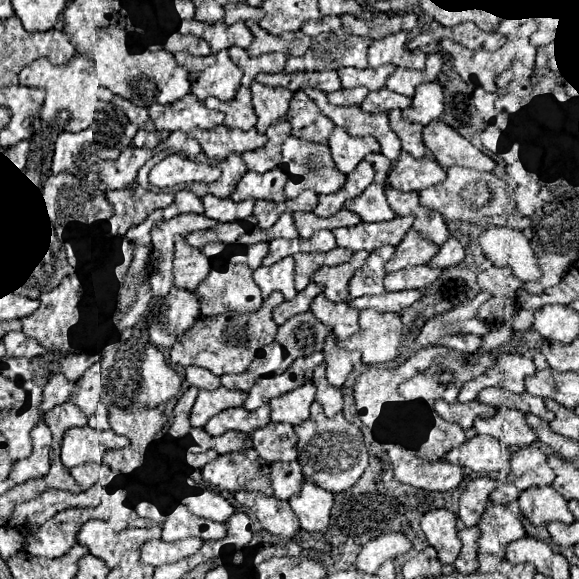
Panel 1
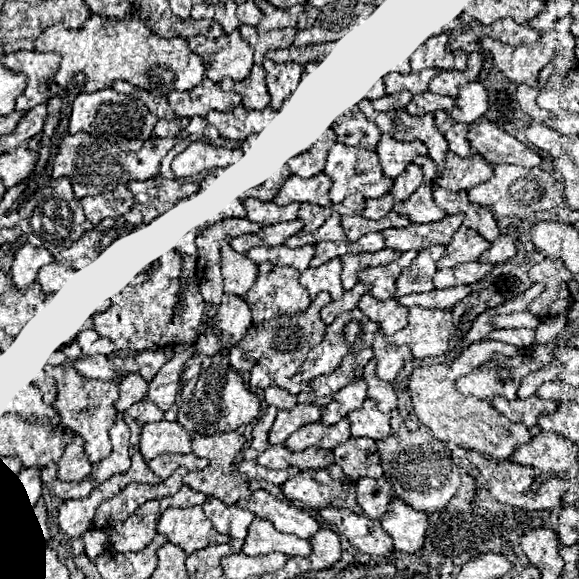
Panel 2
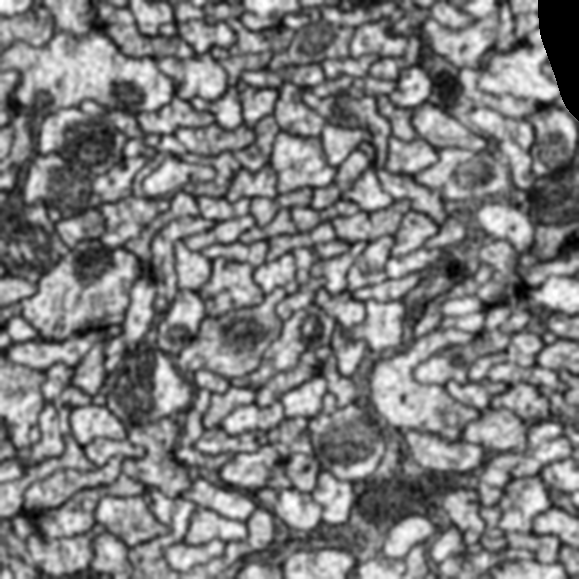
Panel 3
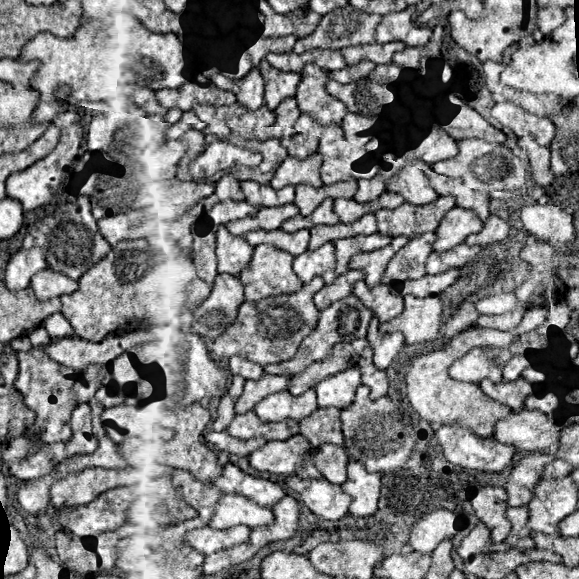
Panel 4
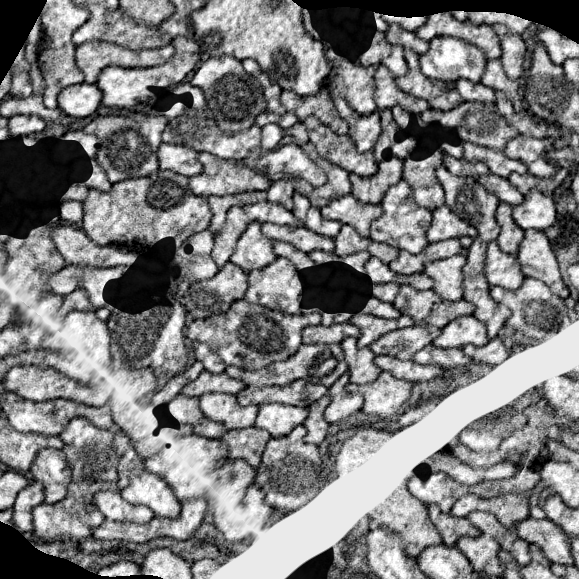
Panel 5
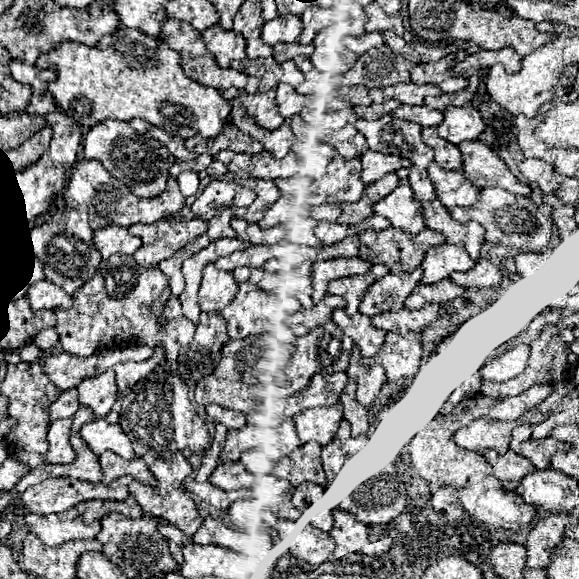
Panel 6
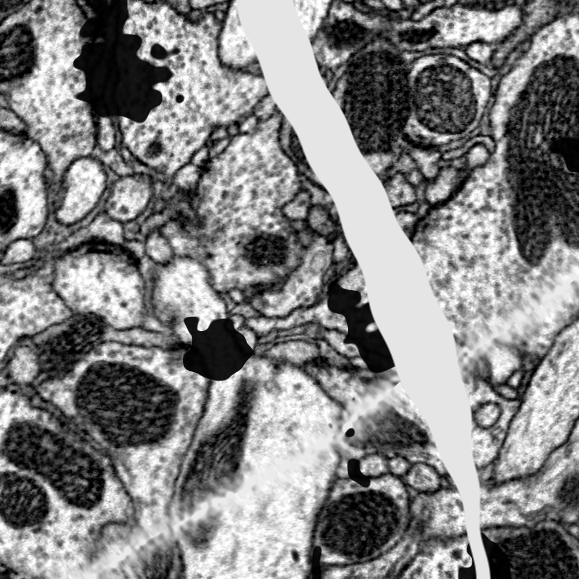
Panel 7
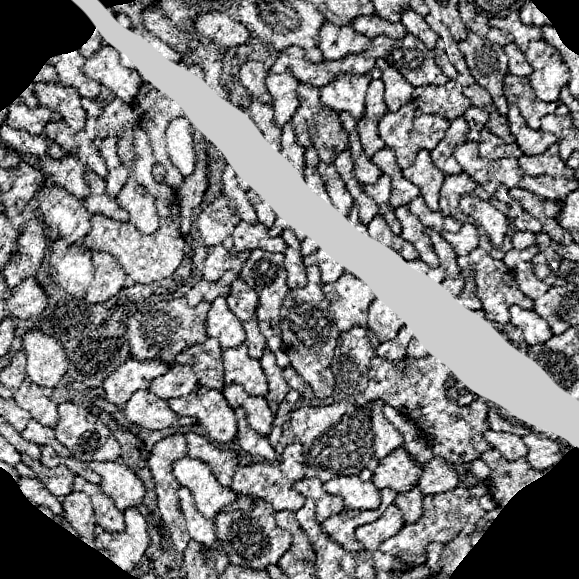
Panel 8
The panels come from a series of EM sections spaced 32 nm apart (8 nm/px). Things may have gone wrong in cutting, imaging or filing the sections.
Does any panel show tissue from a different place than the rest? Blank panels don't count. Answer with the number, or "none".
7

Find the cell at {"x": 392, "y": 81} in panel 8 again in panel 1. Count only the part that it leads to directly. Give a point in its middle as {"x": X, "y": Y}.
{"x": 348, "y": 151}

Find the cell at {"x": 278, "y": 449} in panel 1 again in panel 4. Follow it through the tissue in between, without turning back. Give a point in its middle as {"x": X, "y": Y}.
{"x": 324, "y": 426}

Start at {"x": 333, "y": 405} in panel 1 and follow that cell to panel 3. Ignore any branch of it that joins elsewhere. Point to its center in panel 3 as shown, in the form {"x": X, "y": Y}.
{"x": 343, "y": 388}

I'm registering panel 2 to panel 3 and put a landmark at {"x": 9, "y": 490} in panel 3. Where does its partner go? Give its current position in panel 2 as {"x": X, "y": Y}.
{"x": 79, "y": 507}

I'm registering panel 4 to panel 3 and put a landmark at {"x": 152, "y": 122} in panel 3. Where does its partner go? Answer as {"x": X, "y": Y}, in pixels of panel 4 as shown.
{"x": 173, "y": 99}

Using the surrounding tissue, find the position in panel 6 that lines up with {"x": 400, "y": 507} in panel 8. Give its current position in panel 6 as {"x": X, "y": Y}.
{"x": 64, "y": 416}

